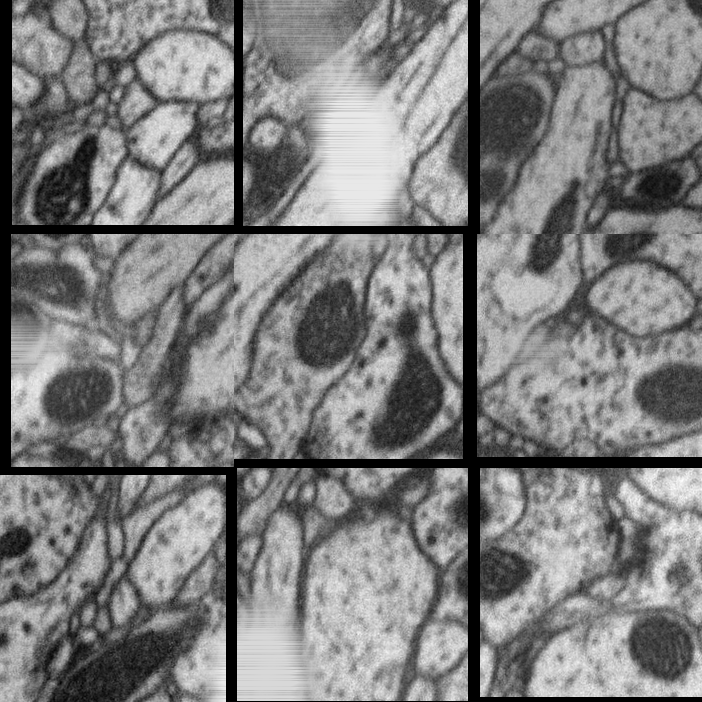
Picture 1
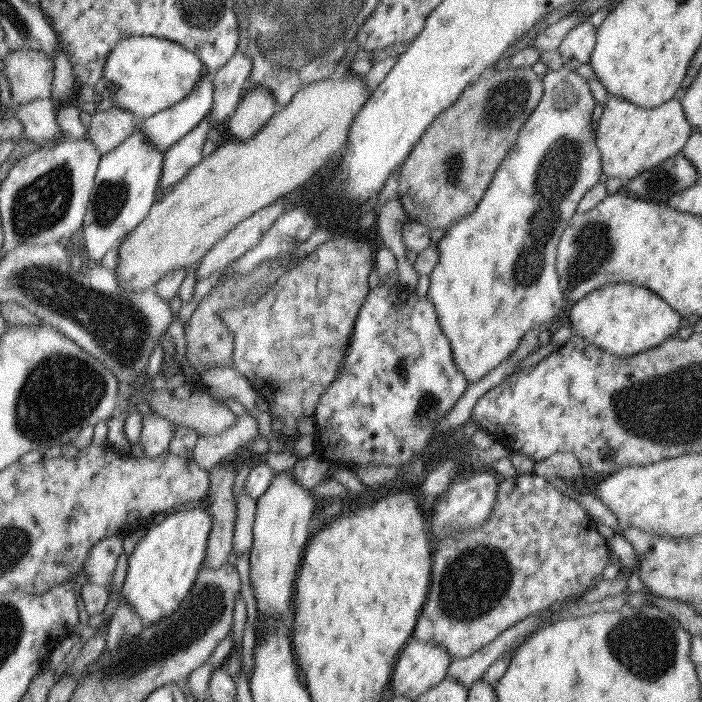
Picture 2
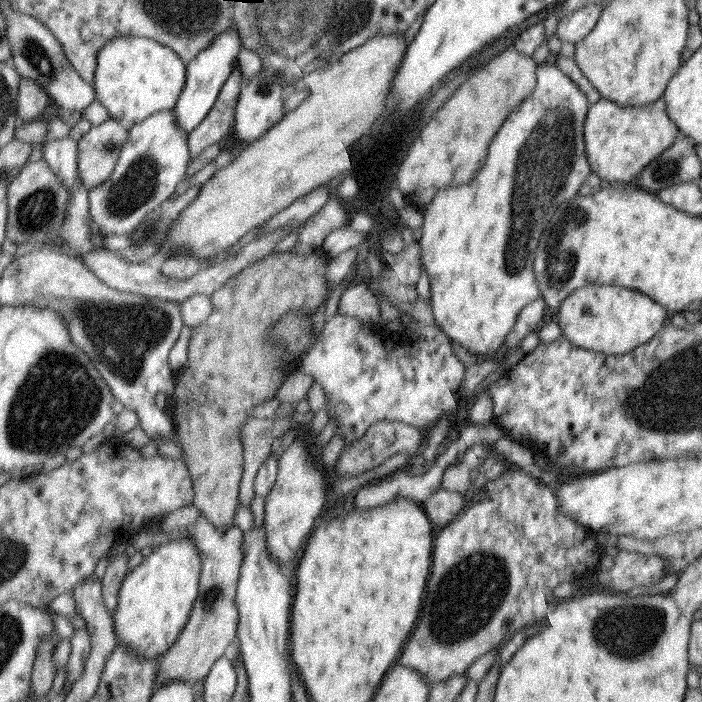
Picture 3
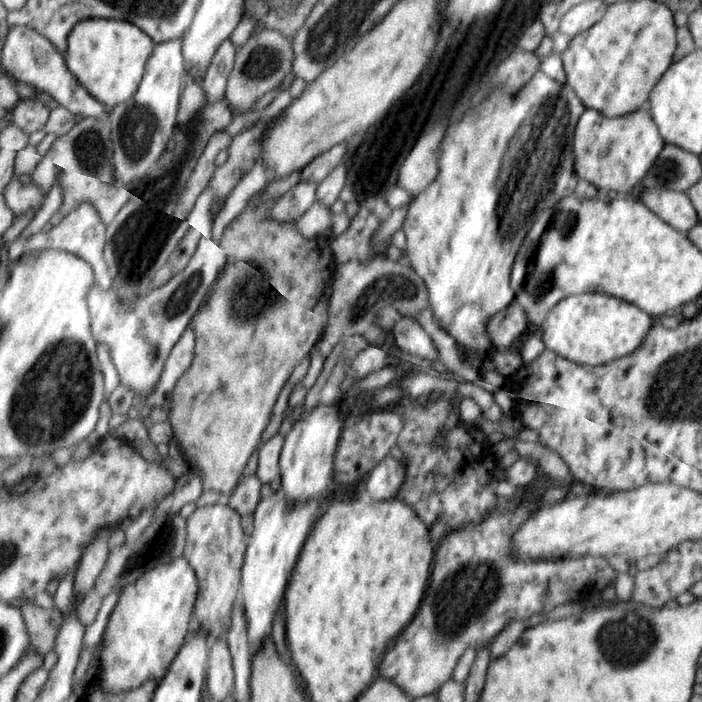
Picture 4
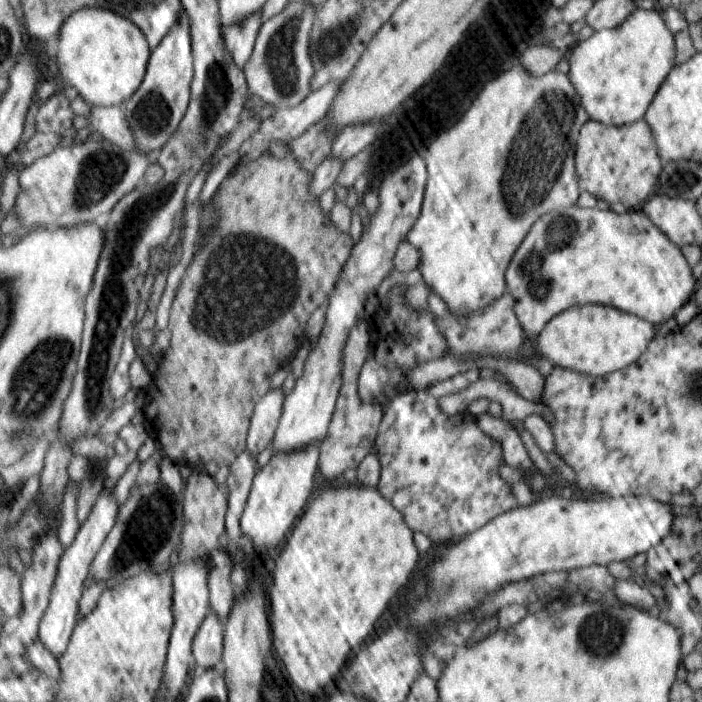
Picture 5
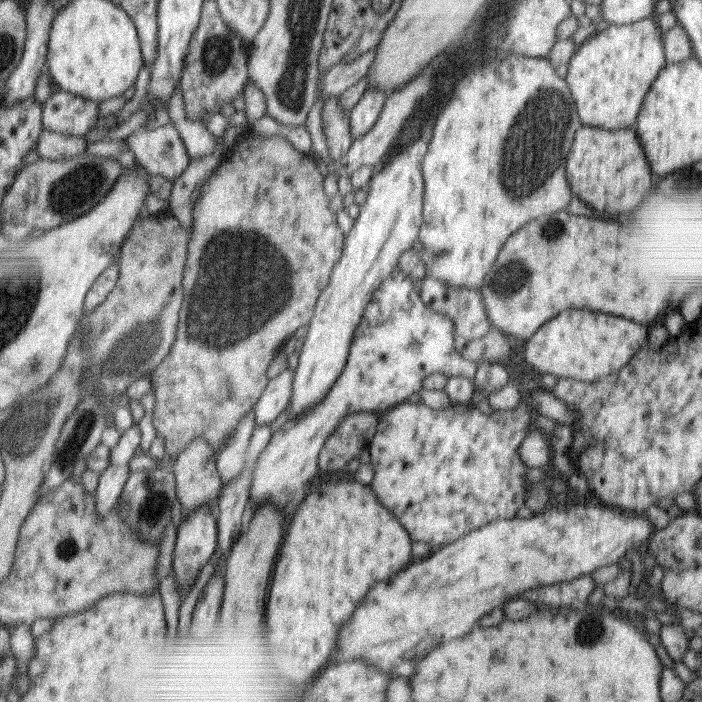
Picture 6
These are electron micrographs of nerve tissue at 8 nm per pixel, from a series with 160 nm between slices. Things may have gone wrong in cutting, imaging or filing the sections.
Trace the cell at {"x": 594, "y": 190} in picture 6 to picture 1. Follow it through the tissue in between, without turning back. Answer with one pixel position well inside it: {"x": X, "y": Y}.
{"x": 650, "y": 133}

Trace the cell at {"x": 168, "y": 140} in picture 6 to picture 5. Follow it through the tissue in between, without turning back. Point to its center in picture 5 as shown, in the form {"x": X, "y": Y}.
{"x": 110, "y": 122}

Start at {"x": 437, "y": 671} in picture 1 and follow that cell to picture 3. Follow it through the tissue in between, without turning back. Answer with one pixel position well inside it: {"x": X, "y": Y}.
{"x": 403, "y": 694}

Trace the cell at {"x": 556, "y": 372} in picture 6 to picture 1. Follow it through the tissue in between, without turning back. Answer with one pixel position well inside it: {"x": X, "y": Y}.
{"x": 643, "y": 299}

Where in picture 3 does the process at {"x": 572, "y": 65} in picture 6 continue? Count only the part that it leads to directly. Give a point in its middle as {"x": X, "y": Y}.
{"x": 636, "y": 45}

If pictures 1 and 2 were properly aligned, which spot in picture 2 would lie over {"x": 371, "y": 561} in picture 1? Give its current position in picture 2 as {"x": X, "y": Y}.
{"x": 369, "y": 562}

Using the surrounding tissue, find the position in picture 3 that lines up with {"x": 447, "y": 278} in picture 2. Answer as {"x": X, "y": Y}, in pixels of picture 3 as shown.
{"x": 443, "y": 270}

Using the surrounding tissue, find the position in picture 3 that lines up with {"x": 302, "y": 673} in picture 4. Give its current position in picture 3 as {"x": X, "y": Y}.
{"x": 296, "y": 676}

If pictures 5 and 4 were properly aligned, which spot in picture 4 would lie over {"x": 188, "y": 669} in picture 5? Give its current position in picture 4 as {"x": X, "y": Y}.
{"x": 198, "y": 674}

